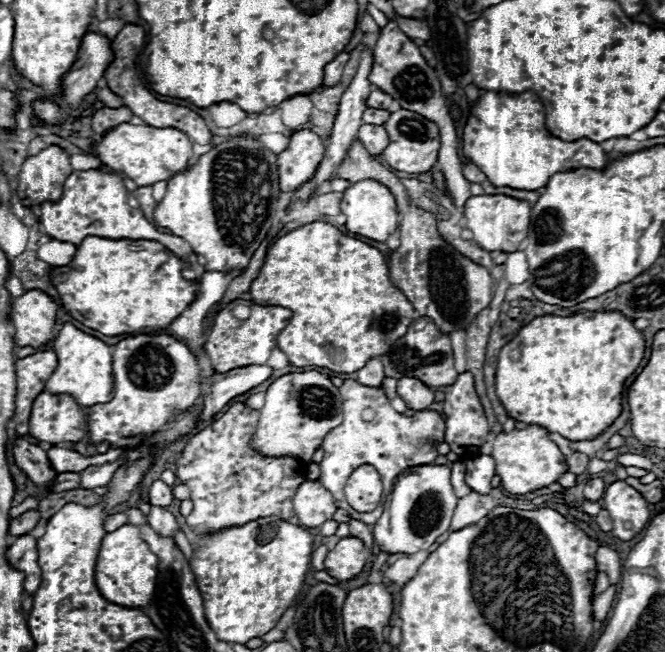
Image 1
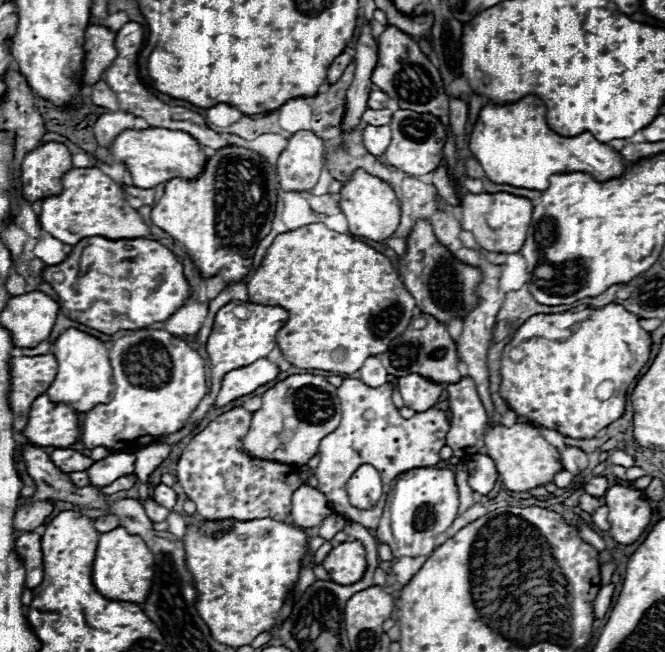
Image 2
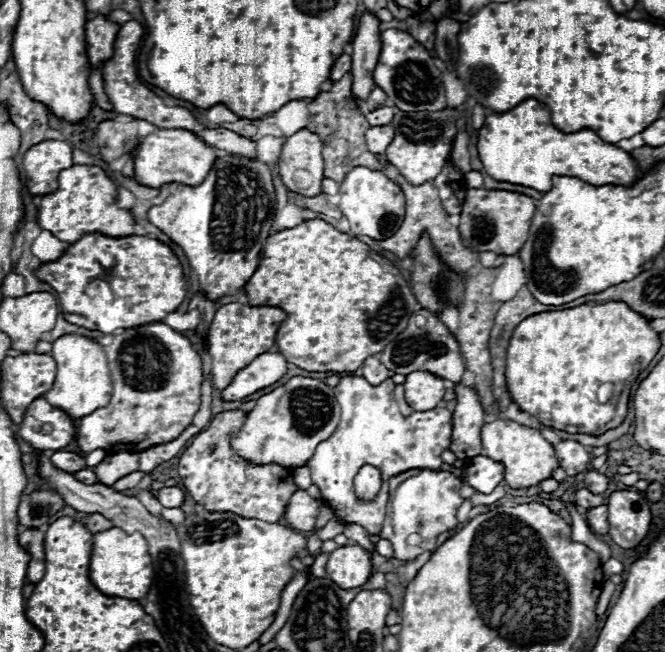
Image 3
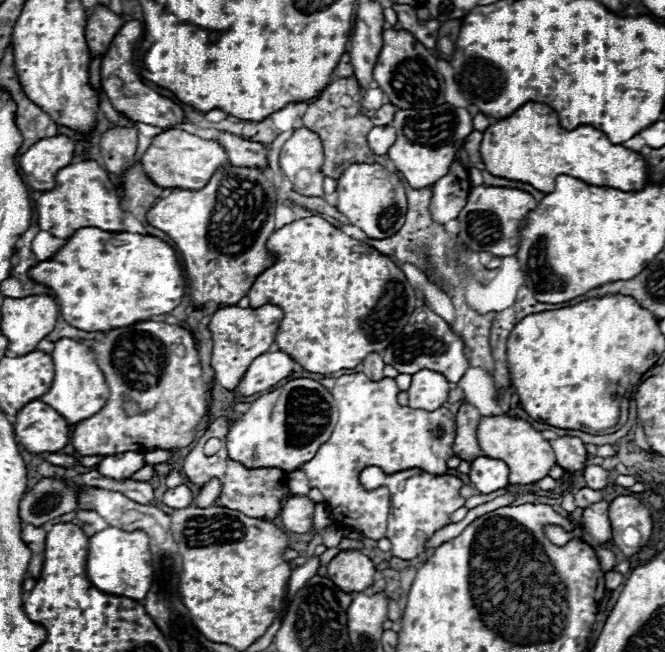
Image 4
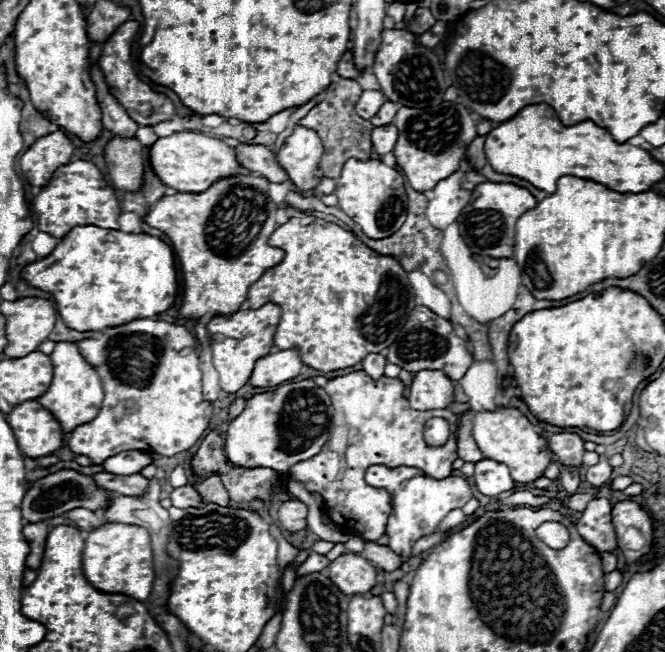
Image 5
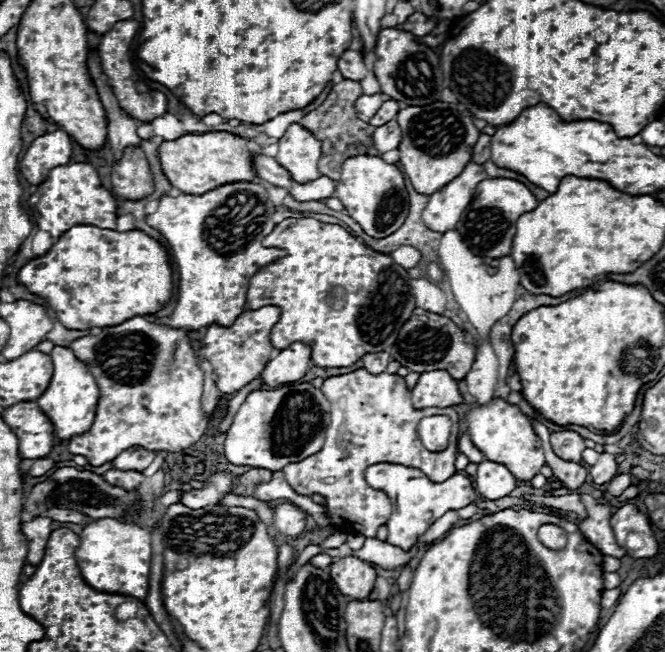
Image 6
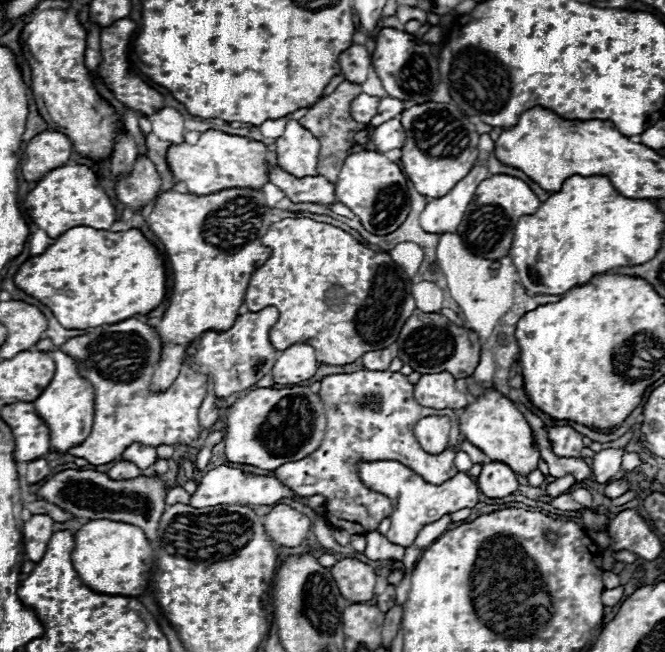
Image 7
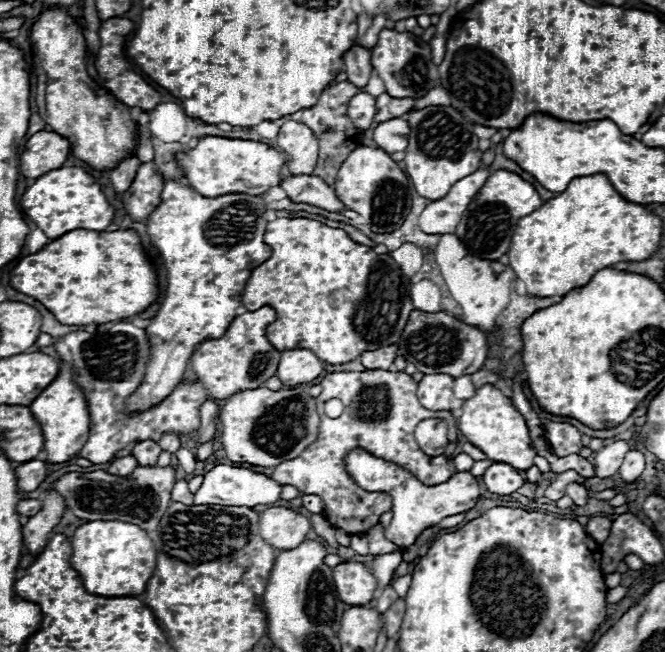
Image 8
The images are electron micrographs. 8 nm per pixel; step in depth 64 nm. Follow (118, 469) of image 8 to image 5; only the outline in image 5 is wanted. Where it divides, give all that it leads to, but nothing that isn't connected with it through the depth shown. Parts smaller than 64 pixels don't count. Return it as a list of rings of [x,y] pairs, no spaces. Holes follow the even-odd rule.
[[[110,472],[96,474],[94,480],[96,480],[98,486],[102,486],[106,490],[112,490],[116,494],[124,494],[124,496],[140,496],[140,494],[144,494],[146,488],[148,488],[148,482],[150,482],[142,474],[116,476],[116,474],[110,474]]]

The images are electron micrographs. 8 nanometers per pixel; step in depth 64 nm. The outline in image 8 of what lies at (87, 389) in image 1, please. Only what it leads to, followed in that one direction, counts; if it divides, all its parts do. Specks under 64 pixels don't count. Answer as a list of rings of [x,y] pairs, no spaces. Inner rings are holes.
[[[62,364],[58,378],[30,404],[30,410],[42,428],[42,436],[44,436],[42,456],[46,456],[46,462],[60,464],[60,462],[68,462],[70,458],[76,458],[76,454],[82,450],[84,442],[88,440],[90,416],[88,416],[84,394],[72,382],[72,370],[68,364]]]

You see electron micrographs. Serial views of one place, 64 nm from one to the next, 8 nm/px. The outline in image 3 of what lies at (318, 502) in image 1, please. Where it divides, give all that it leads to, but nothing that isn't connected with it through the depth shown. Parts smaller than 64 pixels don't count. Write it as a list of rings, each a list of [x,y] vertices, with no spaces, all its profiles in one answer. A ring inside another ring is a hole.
[[[296,490],[286,506],[284,520],[290,528],[294,528],[298,532],[308,532],[316,524],[316,516],[320,514],[320,506],[322,506],[322,500],[310,498],[308,492],[304,492],[304,490]]]

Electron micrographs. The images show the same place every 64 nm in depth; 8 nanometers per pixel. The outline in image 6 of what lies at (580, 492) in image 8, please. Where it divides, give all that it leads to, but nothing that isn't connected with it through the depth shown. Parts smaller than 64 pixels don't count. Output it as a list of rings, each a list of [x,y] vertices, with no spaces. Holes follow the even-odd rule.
[[[580,494],[582,502],[588,510],[588,520],[580,522],[580,532],[594,544],[602,554],[614,556],[614,558],[624,558],[626,550],[620,548],[614,540],[614,532],[610,528],[610,506],[596,502],[590,494]]]

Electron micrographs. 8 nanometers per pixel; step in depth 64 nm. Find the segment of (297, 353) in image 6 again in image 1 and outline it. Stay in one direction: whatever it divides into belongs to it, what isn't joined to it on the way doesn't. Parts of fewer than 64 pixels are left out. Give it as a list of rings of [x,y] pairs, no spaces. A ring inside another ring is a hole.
[[[262,364],[262,366],[234,368],[228,374],[216,374],[214,378],[208,378],[210,392],[204,394],[204,412],[200,420],[208,420],[216,412],[220,412],[234,396],[252,390],[270,376],[272,376],[272,368]]]

